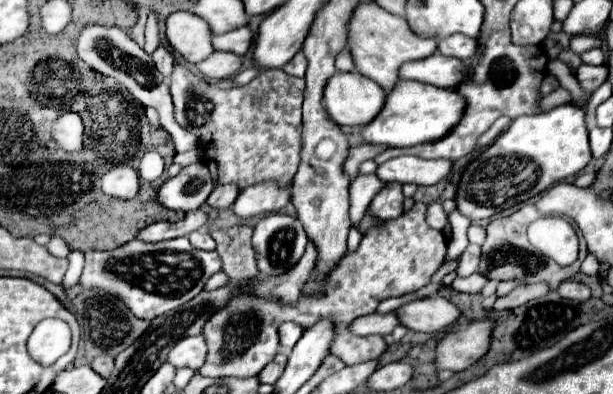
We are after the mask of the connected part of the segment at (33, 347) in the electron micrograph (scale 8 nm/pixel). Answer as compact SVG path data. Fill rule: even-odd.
M44 319L36 325L28 339L28 353L34 359L34 355L42 355L42 365L50 367L50 361L56 363L56 359L70 349L70 327L60 319ZM42 341L46 345L42 345Z

